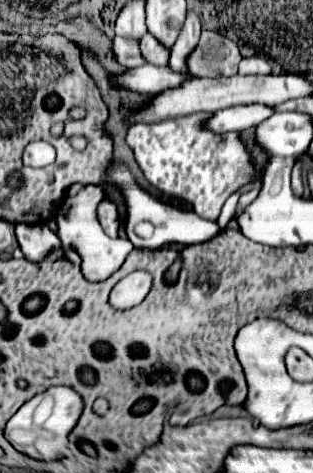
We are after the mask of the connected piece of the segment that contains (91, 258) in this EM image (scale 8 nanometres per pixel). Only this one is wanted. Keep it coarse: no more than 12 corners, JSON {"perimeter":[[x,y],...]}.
{"perimeter":[[83,186],[57,212],[57,236],[87,280],[105,280],[133,250],[99,226],[101,186]]}

